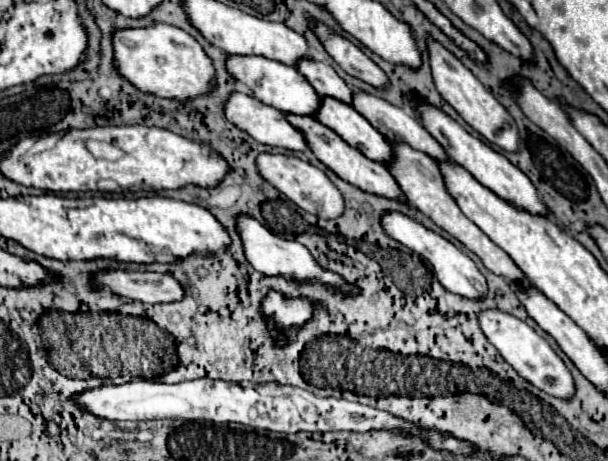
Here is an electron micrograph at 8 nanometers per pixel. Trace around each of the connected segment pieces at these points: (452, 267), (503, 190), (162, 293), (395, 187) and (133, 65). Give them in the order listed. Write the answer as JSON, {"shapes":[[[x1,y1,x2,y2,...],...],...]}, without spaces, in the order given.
{"shapes":[[[386,213,382,217,382,227,384,231,394,237,396,241,400,241,402,245,406,245,408,249,420,253,422,257,428,259,428,263,434,269,434,275,438,277,438,281,444,285,444,289,448,289,454,295,460,297,470,297,470,299,484,299,488,293,488,283,484,279,484,275,478,271,478,267,474,265,474,261,464,255,456,245,452,245,450,241,446,241,444,237,436,235,434,231,428,231,426,227,422,227,420,223,416,223,414,219,402,215,402,213]],[[422,103,418,107,420,117,424,127,434,135,434,139,446,149,446,153,458,163,462,165,476,181,480,181,484,187,488,187,490,191,494,191,500,199,504,199,506,203,510,203,512,207,538,215,538,217,548,217,550,213,546,213,546,205,542,205,542,201,538,201,538,191,534,189,534,185,530,185,530,179,516,167,512,165,504,155,496,153,494,149,490,149,486,143,482,143,480,139,472,137,464,127,460,127,454,119,450,119,446,113,442,113,440,109]],[[110,271,100,273,96,287,108,285,114,293,142,303,174,303,186,297,186,289,180,281,162,273,138,273,138,271]],[[286,115,286,117,296,129,300,129,304,133,310,151,326,167,330,167,340,179,348,181,350,185,354,185,354,187,358,187,366,193,374,193,374,195,380,195,380,197,394,197,394,201,406,201,406,195,402,193,398,181,392,177,392,173,388,171,386,165,378,165,376,161,370,161,368,157,358,153,358,149,354,149,346,141,342,141,342,137,338,137,338,133,334,133,332,129,328,129,326,125,322,125,314,117,298,117,298,115]],[[156,23,146,29,116,31,114,65,140,91,178,101,188,101,194,97,208,95,210,89,214,89,212,81,216,79,214,63,210,61,202,45,186,31,166,23]]]}

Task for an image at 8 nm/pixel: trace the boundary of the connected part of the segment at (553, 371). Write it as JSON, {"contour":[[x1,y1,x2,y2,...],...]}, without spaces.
{"contour":[[488,309,480,313,480,327,488,341,500,351,500,355,510,363,520,377,530,381,534,387,542,389,544,393,558,397,558,399,570,399,574,397,574,377,570,369,564,365,564,361,556,355,556,351,524,321,516,319,510,313,502,313,496,309]]}

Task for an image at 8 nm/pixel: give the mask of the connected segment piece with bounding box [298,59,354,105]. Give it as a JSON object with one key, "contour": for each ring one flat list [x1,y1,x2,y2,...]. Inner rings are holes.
{"contour":[[302,59,298,65,298,71,308,79,308,83,322,95,322,97,334,97,342,103,352,105,354,91,346,85,346,81,330,67,320,61]]}

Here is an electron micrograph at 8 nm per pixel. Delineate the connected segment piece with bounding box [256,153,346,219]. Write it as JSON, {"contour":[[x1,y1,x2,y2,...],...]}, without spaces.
{"contour":[[260,153,256,159,256,165,260,169,260,175,272,183,280,193,284,193,292,203,302,207,304,211,322,217,322,219,336,219,344,213,344,197,340,189,314,165,302,159,286,157,286,155,274,155,274,153]]}

